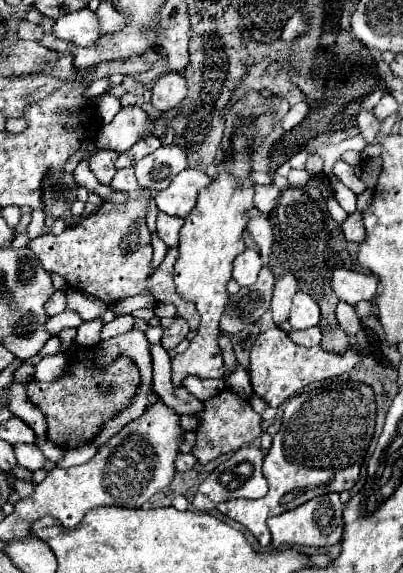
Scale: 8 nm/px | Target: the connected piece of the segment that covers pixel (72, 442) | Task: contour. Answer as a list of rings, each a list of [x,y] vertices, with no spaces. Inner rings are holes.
[[[78,349],[76,353],[68,355],[68,367],[64,371],[64,375],[54,381],[54,383],[40,383],[40,381],[30,381],[28,383],[28,397],[34,405],[38,405],[46,417],[48,423],[48,439],[52,443],[56,443],[58,447],[64,449],[74,449],[74,447],[82,447],[94,441],[94,437],[100,433],[100,429],[104,427],[106,421],[110,421],[112,417],[116,417],[136,395],[138,385],[140,385],[140,371],[134,365],[132,359],[128,357],[118,357],[114,359],[112,365],[108,367],[98,367],[96,361],[92,359],[92,351],[90,349]]]

